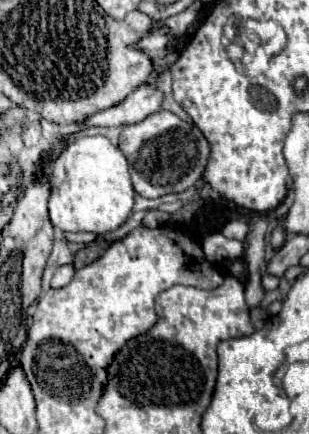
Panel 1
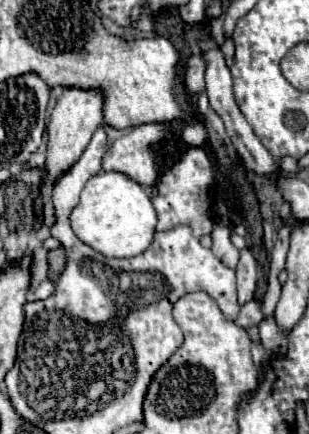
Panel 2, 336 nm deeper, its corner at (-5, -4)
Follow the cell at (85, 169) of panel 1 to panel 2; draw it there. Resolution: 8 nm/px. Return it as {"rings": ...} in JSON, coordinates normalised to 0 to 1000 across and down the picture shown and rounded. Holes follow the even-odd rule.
{"rings":[[[320,396],[288,410],[223,507],[236,535],[275,562],[359,594],[424,594],[476,576],[508,516],[495,470],[469,438],[430,410],[392,396]]]}

